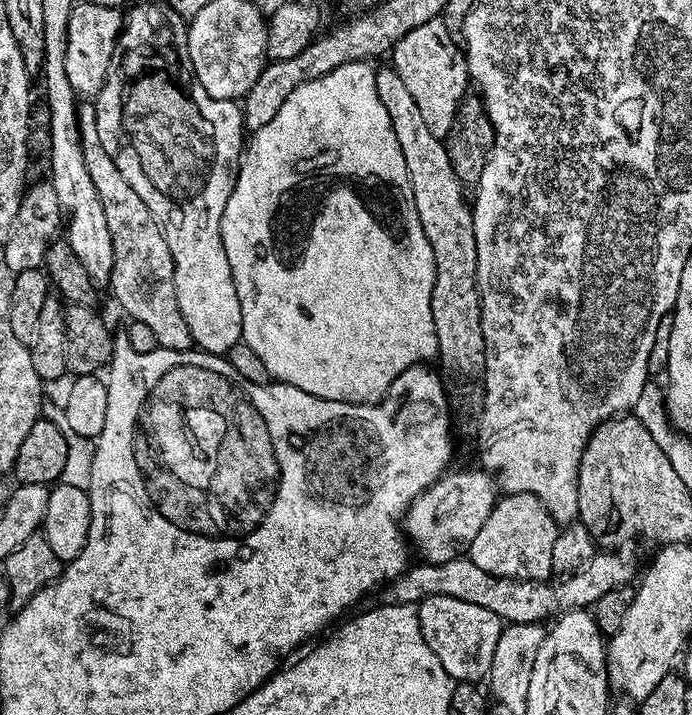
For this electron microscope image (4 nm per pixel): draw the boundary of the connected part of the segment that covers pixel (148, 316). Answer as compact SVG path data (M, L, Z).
M81 103L76 109L76 117L80 123L80 141L86 170L90 170L90 182L94 182L94 190L98 190L112 239L114 262L110 289L116 295L117 302L124 307L128 318L145 323L151 329L159 347L179 352L189 351L192 348L192 332L186 330L186 318L182 318L182 310L178 310L178 298L174 290L176 263L170 254L170 246L166 246L160 223L150 214L146 202L142 202L142 198L138 198L134 190L130 190L130 182L126 182L126 178L118 174L114 158L110 158L110 154L106 154L102 147L102 142L98 139L95 103Z

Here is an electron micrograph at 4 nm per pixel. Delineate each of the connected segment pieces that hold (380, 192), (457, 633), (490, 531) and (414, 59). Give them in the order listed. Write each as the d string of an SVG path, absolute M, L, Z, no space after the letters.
M367 59L344 63L330 70L330 74L298 86L286 102L282 102L274 118L251 133L222 214L220 233L222 246L226 246L226 262L230 262L230 274L234 278L234 290L238 290L238 302L242 306L243 343L248 344L262 362L266 362L266 370L273 381L298 386L298 390L306 390L306 394L314 394L318 398L351 404L375 404L391 393L394 378L398 378L400 372L437 359L438 334L434 330L434 314L430 310L436 277L434 250L430 250L422 222L418 222L418 210L411 195L406 158L402 158L402 146L398 146L398 138L394 138L390 114L386 114L386 106L382 106L382 98L378 98L376 68Z
M431 596L421 600L418 605L420 613L420 629L438 662L442 662L442 670L450 674L456 682L480 682L485 679L494 662L494 646L498 646L498 638L502 621L494 610L485 610L482 606L474 606L474 602L462 602L462 598L449 596Z
M510 492L501 495L492 513L469 545L466 556L486 570L511 580L546 580L553 575L552 559L558 525L546 506L534 494Z
M437 18L414 26L393 46L391 58L391 67L398 70L398 78L402 78L410 94L414 94L414 103L418 105L430 134L441 138L448 136L454 114L458 112L458 102L469 91L470 77L465 53L461 45L450 38L443 19Z

